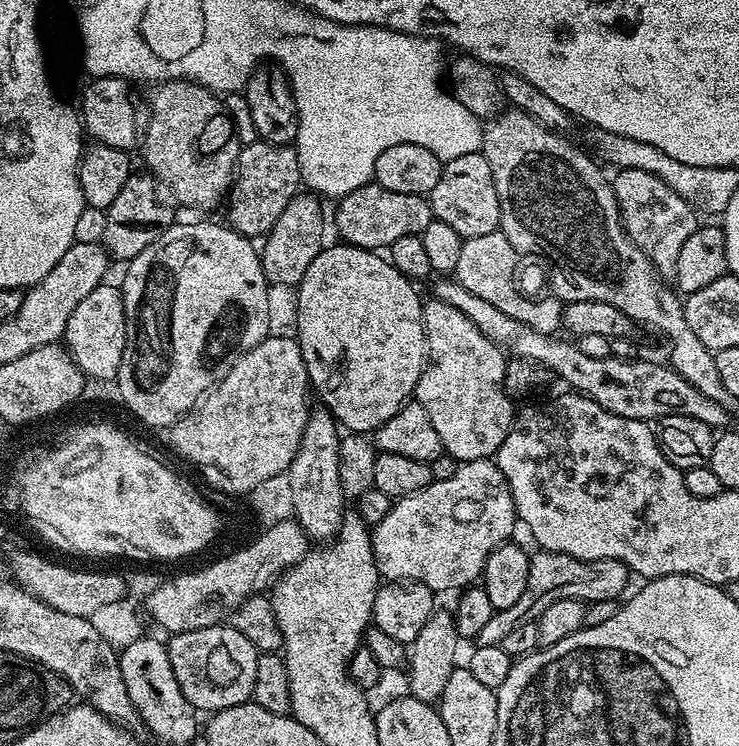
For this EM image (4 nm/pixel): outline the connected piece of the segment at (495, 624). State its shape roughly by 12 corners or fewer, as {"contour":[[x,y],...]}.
{"contour":[[533,551],[526,590],[476,636],[499,644],[562,598],[625,595],[628,568]]}

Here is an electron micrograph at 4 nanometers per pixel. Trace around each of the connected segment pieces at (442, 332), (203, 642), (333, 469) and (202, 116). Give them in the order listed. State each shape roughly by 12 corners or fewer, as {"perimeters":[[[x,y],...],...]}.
{"perimeters":[[[425,299],[415,403],[458,462],[512,425],[505,353],[462,310]],[[221,622],[166,643],[186,702],[252,700],[259,652]],[[309,411],[287,470],[294,518],[312,542],[344,521],[341,429]],[[153,88],[145,169],[184,204],[221,203],[242,147],[221,97]]]}

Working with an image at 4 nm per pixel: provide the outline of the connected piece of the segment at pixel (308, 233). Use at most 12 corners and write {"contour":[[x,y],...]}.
{"contour":[[296,194],[266,233],[269,285],[299,285],[325,247],[324,208]]}

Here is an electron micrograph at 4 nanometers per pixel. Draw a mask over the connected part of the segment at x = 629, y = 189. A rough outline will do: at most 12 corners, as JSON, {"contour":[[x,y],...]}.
{"contour":[[622,168],[628,237],[661,277],[698,227],[697,209],[654,173]]}

